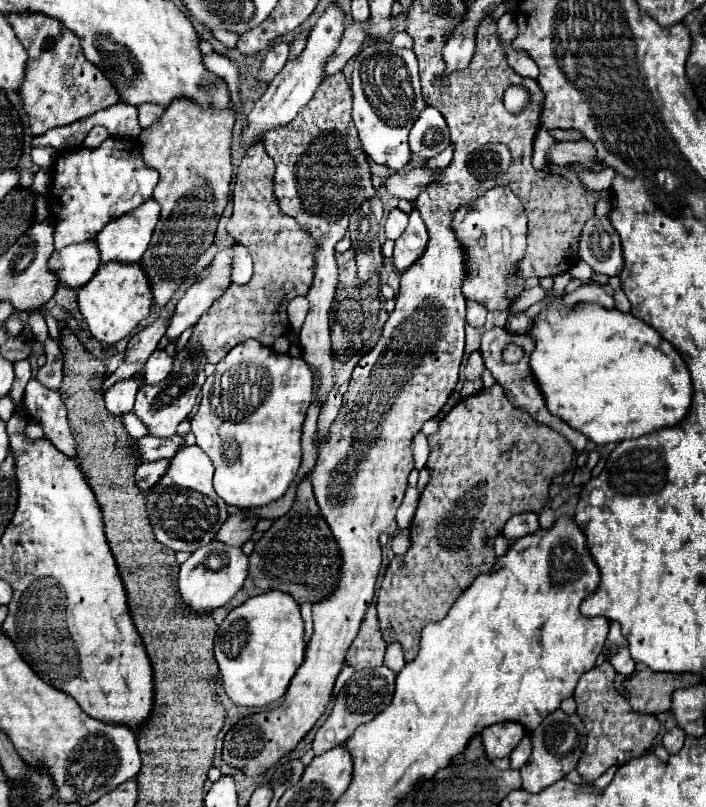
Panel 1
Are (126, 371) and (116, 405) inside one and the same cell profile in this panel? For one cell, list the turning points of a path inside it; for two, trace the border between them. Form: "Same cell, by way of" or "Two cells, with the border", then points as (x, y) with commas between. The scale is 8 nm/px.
Two cells, with the border (104, 394), (111, 387), (113, 387), (115, 383), (139, 376)

